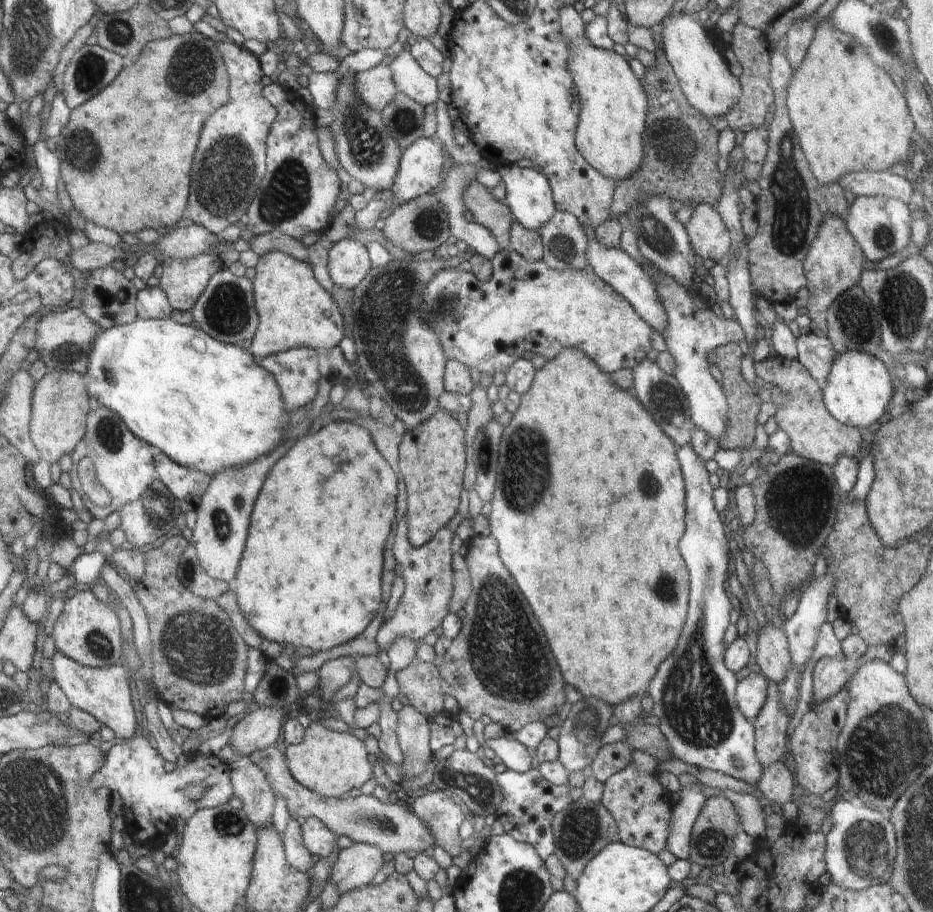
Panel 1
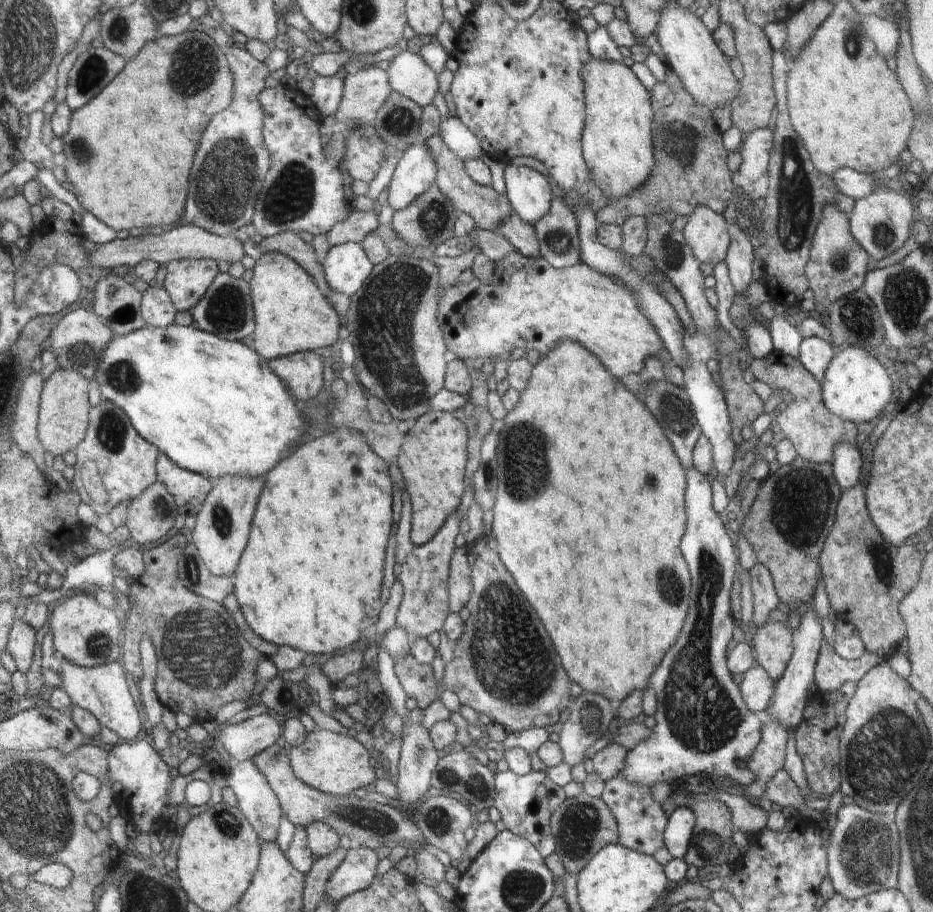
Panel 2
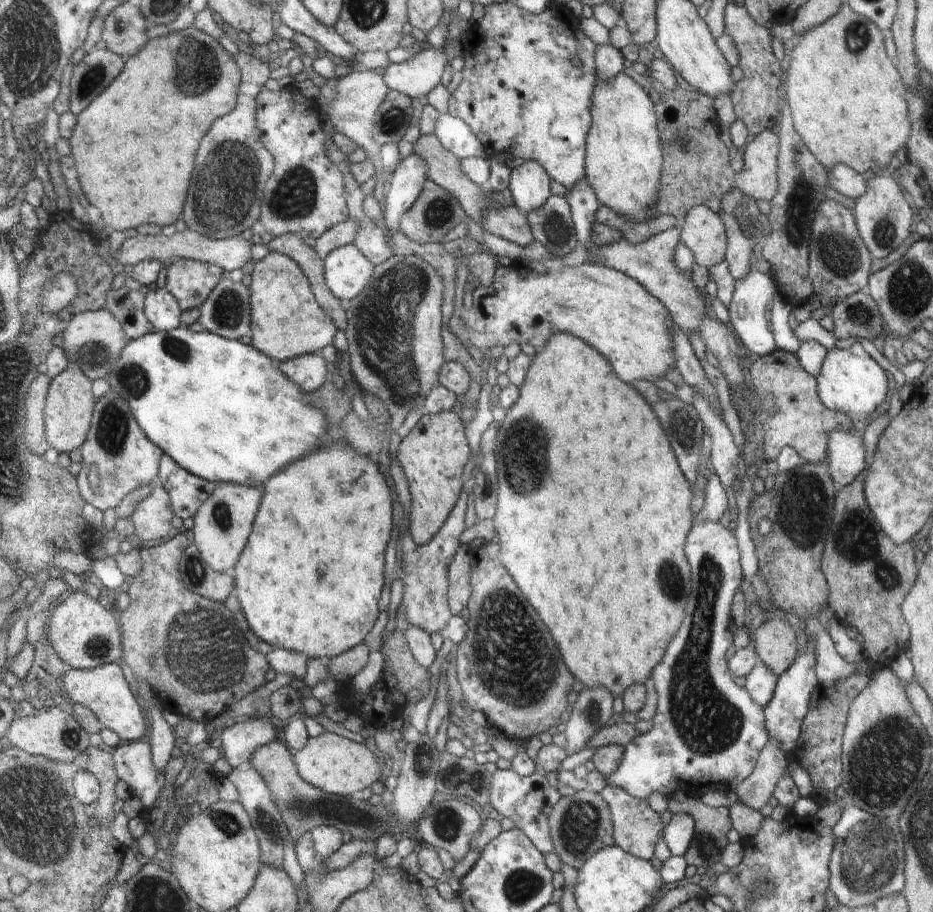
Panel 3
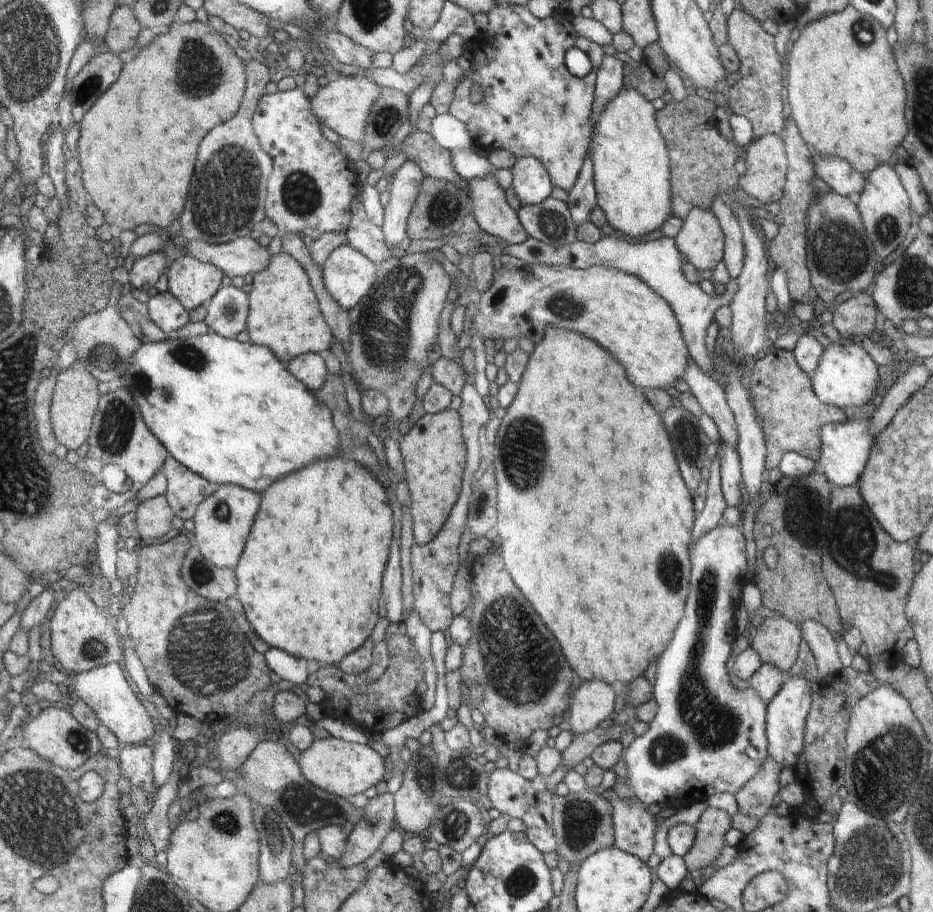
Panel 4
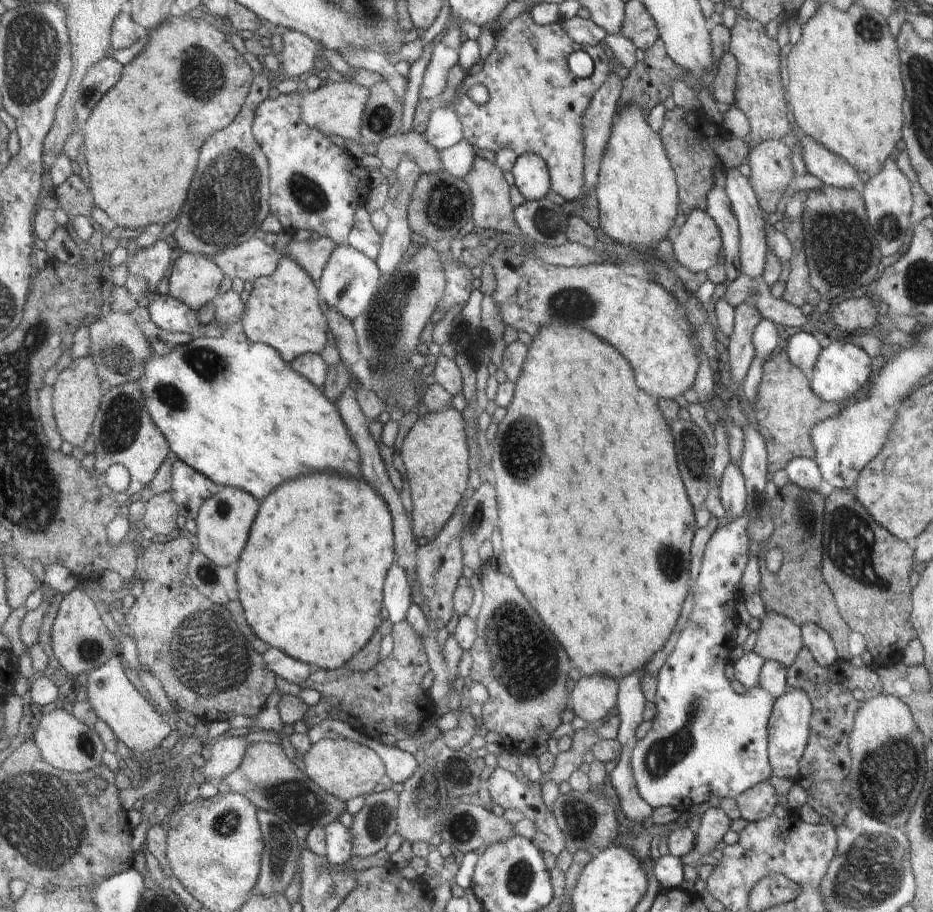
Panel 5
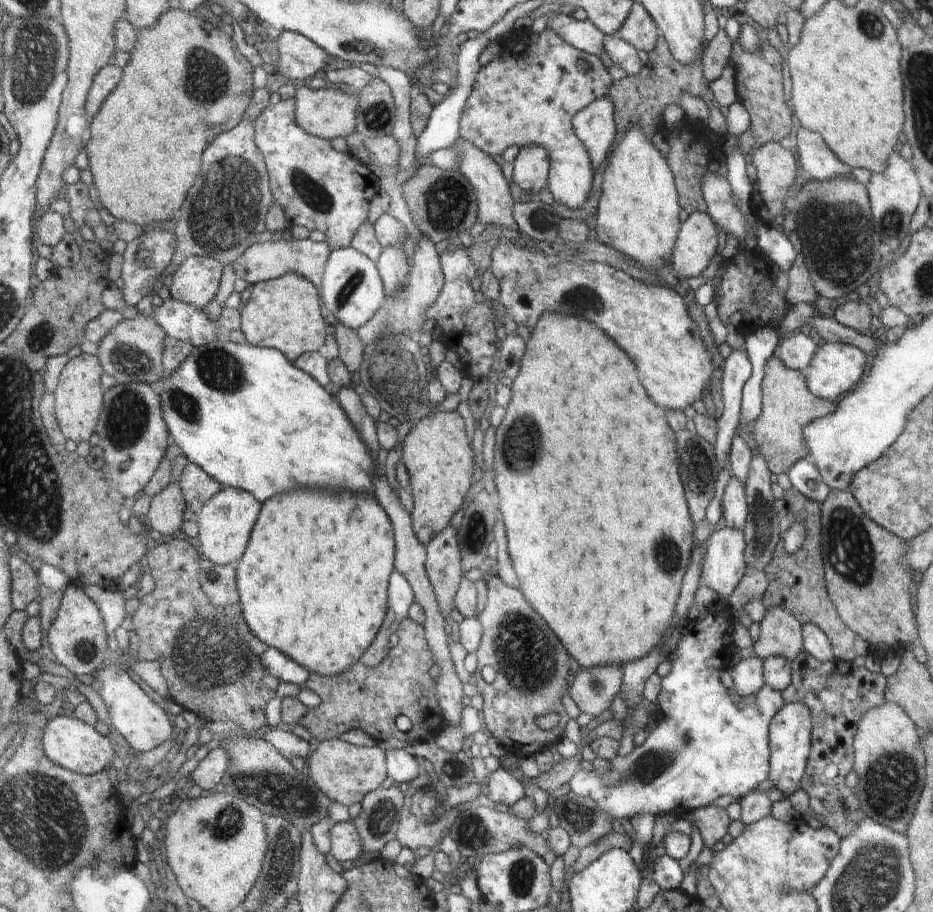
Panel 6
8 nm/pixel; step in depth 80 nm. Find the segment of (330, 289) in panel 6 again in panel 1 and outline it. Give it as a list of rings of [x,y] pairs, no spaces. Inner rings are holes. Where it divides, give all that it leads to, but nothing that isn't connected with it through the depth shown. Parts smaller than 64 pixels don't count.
[[[354,237],[336,241],[328,253],[328,270],[336,287],[354,290],[370,270],[366,248]]]

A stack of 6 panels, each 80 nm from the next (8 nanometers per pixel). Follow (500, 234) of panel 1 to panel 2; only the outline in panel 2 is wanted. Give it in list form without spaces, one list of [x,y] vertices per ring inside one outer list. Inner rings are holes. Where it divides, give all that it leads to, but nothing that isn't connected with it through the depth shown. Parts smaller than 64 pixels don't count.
[[[438,133],[423,140],[423,144],[430,151],[436,163],[435,183],[440,187],[442,192],[446,194],[458,207],[460,213],[465,212],[472,217],[478,230],[496,231],[501,222],[512,212],[511,202],[508,200],[506,193],[498,193],[492,186],[482,186],[474,182],[465,169],[465,161],[456,156],[452,152]]]

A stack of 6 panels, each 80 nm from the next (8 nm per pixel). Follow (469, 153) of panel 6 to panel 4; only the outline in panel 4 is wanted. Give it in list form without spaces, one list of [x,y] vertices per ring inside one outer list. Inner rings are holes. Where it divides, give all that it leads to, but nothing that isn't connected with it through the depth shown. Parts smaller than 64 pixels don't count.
[[[494,173],[466,182],[469,197],[473,199],[472,215],[485,235],[501,238],[510,245],[524,242],[527,232],[520,224],[517,211],[508,205],[505,190]]]

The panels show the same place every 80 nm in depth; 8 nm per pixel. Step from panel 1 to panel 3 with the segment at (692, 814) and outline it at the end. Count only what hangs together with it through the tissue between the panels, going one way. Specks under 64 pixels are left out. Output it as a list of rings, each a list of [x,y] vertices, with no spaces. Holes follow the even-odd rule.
[[[676,812],[664,828],[664,840],[672,855],[683,857],[695,833],[695,820],[688,814]]]

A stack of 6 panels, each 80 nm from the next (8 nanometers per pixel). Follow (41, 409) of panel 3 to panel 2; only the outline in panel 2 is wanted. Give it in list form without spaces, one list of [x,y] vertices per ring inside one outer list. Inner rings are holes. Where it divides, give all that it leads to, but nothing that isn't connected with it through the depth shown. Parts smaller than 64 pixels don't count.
[[[32,372],[23,380],[15,407],[15,419],[11,426],[11,435],[15,443],[22,452],[34,458],[40,470],[45,468],[45,448],[38,440],[39,410],[44,384],[45,380],[40,372]]]

